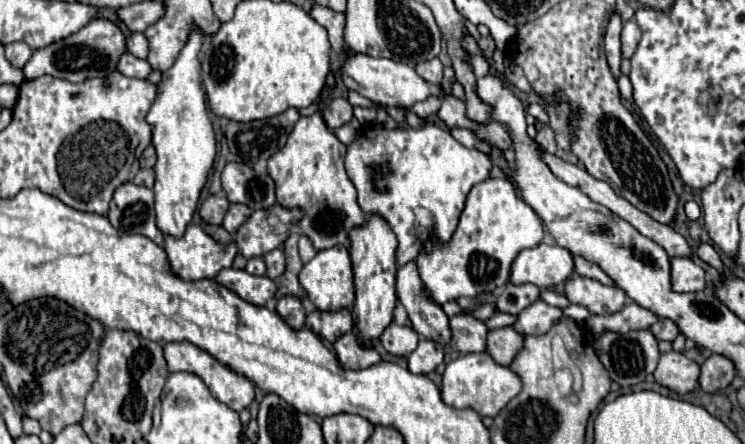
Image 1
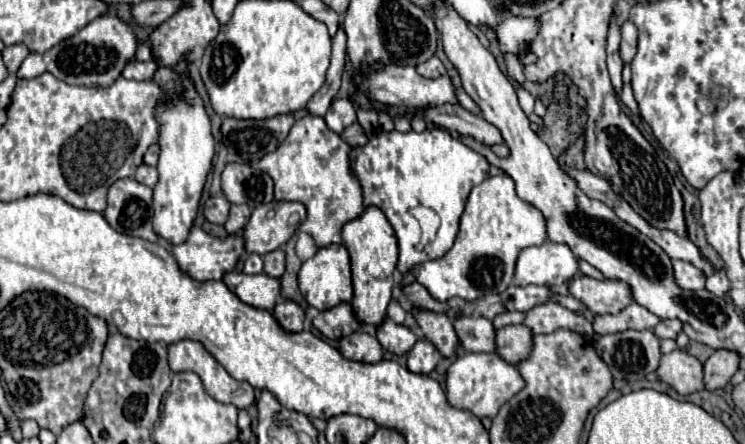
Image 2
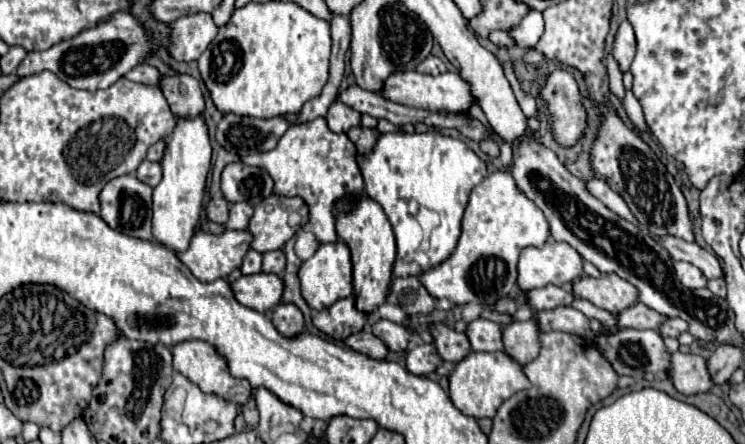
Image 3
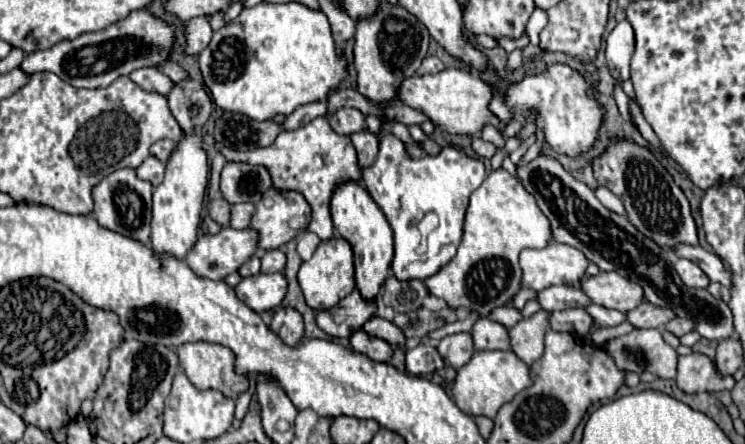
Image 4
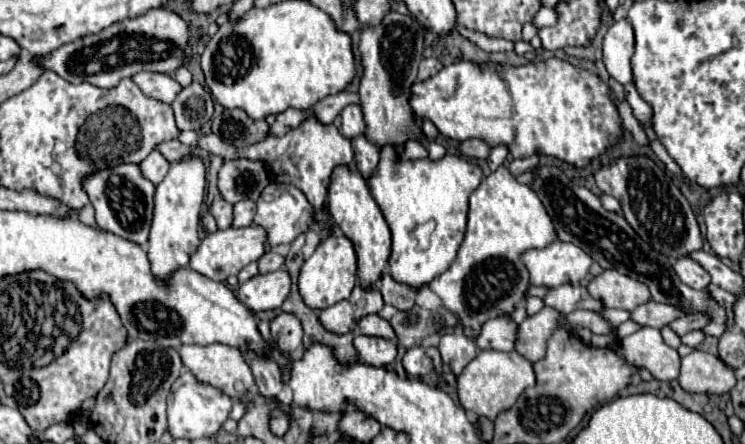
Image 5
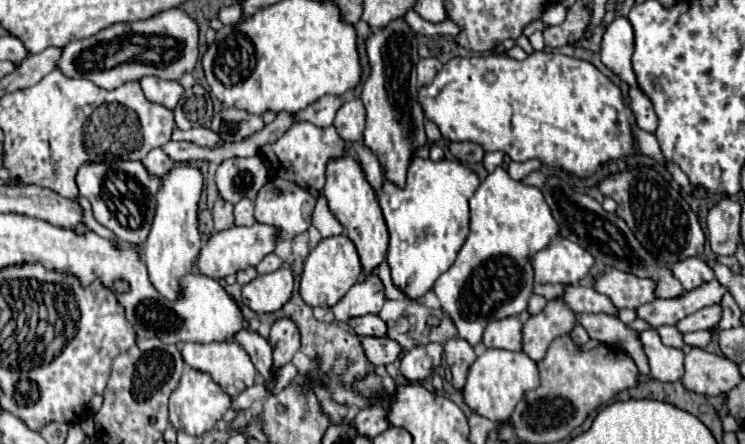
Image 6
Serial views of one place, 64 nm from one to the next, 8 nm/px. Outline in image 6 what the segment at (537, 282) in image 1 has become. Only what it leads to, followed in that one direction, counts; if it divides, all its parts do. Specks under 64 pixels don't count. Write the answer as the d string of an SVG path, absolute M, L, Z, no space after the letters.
M556 238L550 246L532 254L530 264L538 284L578 284L590 272L594 258L578 244Z

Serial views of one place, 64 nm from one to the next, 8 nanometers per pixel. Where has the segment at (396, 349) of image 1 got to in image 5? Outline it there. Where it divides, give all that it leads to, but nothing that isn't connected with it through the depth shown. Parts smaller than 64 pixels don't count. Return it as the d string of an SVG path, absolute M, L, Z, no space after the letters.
M372 314L372 316L366 316L364 320L360 320L356 332L366 334L366 336L380 336L380 338L396 340L396 332L390 326L390 322L384 320L384 318L380 318L378 314Z

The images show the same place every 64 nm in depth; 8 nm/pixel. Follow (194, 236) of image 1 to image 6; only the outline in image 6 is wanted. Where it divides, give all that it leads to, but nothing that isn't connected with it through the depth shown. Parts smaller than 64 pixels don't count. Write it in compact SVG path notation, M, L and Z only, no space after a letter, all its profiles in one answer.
M254 224L248 228L240 228L240 226L232 226L228 230L222 232L214 232L206 244L202 246L194 266L198 272L202 272L204 276L210 276L214 280L222 280L228 274L236 274L238 270L244 270L248 266L256 266L266 254L270 254L276 246L276 230L272 226L266 224Z

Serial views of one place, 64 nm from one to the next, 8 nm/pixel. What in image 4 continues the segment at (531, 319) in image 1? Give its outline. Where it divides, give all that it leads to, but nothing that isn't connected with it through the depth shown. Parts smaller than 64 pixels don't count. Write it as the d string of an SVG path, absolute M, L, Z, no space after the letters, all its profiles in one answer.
M568 308L560 312L552 312L548 318L548 324L556 332L574 332L582 338L588 338L592 318L582 308Z

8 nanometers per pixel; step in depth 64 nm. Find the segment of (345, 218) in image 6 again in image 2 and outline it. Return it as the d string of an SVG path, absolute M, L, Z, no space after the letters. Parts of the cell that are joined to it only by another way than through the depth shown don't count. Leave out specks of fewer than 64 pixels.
M370 206L364 208L364 214L342 228L344 244L352 260L352 282L354 282L354 300L352 310L360 324L380 328L388 314L388 304L394 290L394 270L398 262L398 242L394 228L386 220L384 212Z

